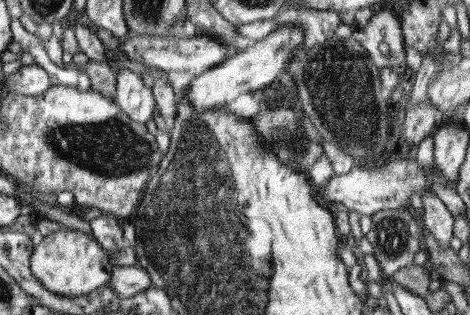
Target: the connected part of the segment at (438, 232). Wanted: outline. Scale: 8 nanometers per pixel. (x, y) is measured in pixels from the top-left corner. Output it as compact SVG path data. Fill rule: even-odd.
M424 192L421 199L424 208L422 223L425 229L430 230L440 246L449 247L454 236L454 216L434 192Z

